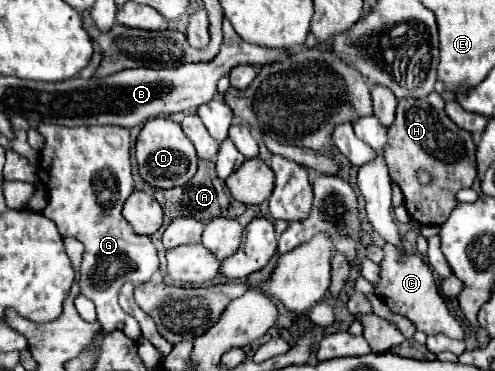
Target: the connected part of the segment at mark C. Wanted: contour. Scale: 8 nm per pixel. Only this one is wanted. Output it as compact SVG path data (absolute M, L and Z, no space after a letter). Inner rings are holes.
M384 244L382 247L384 257L380 262L380 280L374 284L374 292L378 298L384 300L384 304L396 312L410 318L418 330L430 334L446 334L448 338L462 340L464 332L460 328L460 322L450 314L444 298L438 292L438 286L434 282L434 276L430 268L422 262L420 256L406 254L404 260L400 260L398 250L392 244Z

